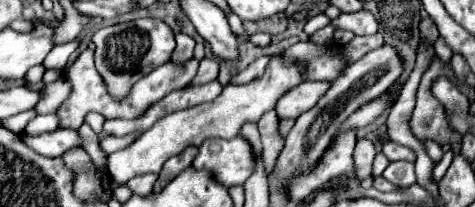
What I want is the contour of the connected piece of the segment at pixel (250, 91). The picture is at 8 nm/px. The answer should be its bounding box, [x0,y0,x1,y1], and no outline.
[106,55,300,185]

